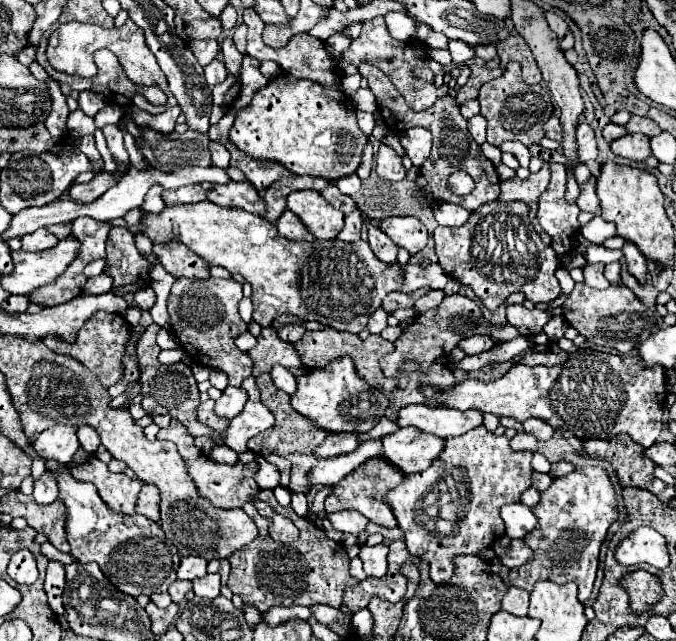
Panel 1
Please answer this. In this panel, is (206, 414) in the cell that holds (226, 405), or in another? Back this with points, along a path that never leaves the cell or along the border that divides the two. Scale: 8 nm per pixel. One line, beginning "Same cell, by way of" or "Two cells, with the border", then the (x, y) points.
Two cells, with the border (216, 401), (216, 413), (221, 418), (228, 418), (231, 420)

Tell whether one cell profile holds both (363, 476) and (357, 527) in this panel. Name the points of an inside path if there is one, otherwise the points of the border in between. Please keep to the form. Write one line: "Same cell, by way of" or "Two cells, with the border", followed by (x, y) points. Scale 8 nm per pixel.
Two cells, with the border (328, 515), (338, 511), (356, 510), (364, 515), (364, 517), (367, 517), (369, 522)

